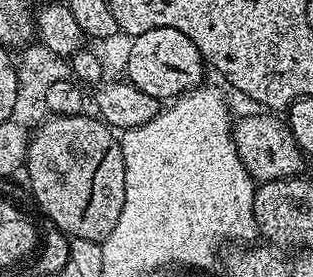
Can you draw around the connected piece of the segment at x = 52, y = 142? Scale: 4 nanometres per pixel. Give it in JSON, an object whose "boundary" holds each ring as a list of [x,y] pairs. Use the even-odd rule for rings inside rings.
{"boundary":[[[85,112],[63,117],[47,116],[33,130],[26,152],[24,173],[30,176],[30,189],[34,192],[35,203],[42,208],[43,215],[50,220],[53,228],[61,229],[69,238],[92,239],[101,243],[108,235],[112,235],[112,227],[116,227],[116,219],[120,219],[120,211],[124,211],[124,155],[122,142],[115,130],[97,116],[86,116]]]}

